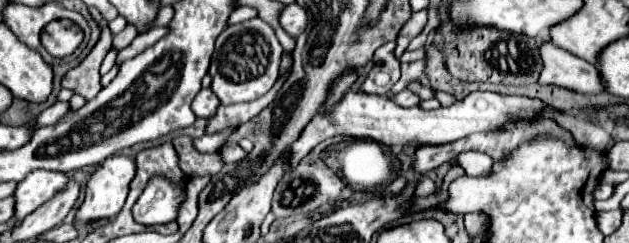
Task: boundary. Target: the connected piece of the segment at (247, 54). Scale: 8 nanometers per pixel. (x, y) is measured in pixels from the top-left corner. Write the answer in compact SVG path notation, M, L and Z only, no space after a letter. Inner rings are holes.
M251 19L237 23L237 27L227 27L215 43L215 53L211 57L209 75L213 77L211 89L221 99L223 105L253 101L265 95L277 81L279 59L283 47L279 45L275 31L263 19Z

